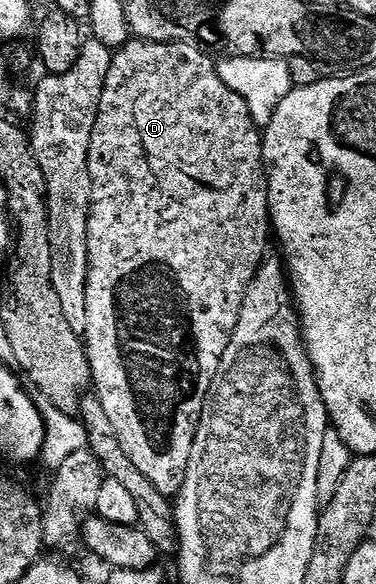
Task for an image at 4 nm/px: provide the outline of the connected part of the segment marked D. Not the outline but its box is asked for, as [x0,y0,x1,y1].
[82,37,269,497]

